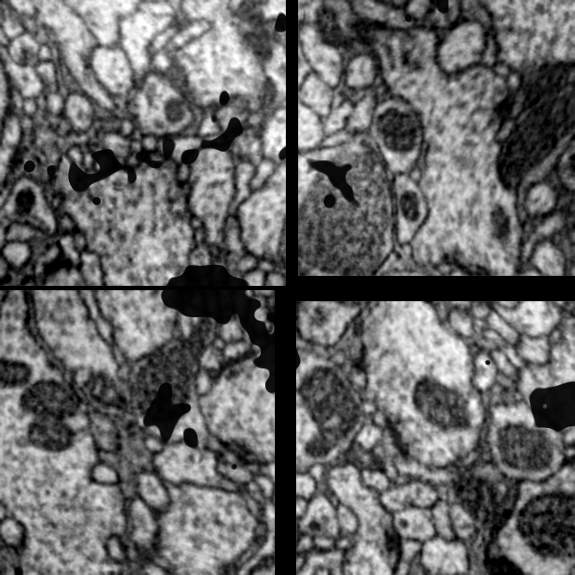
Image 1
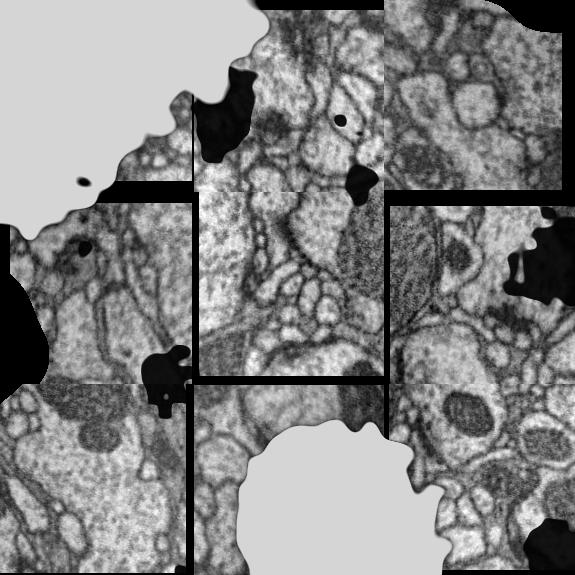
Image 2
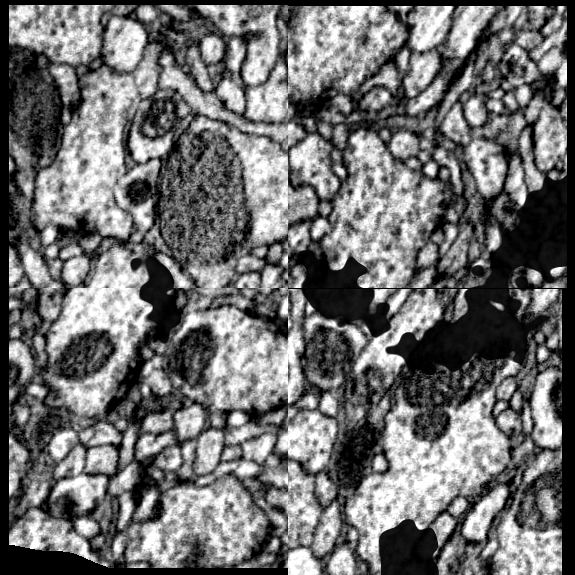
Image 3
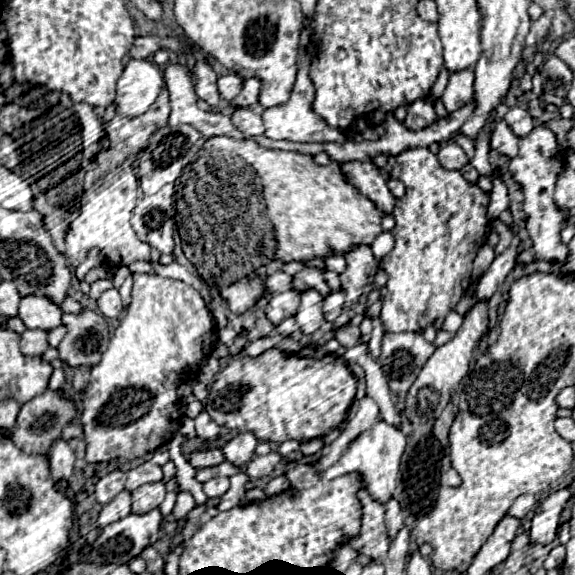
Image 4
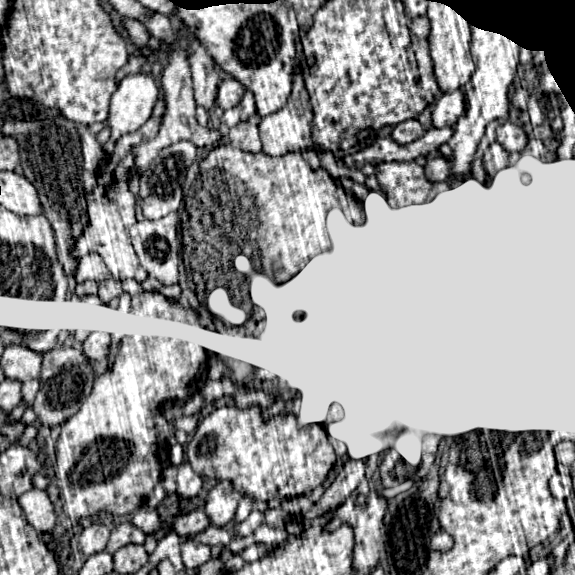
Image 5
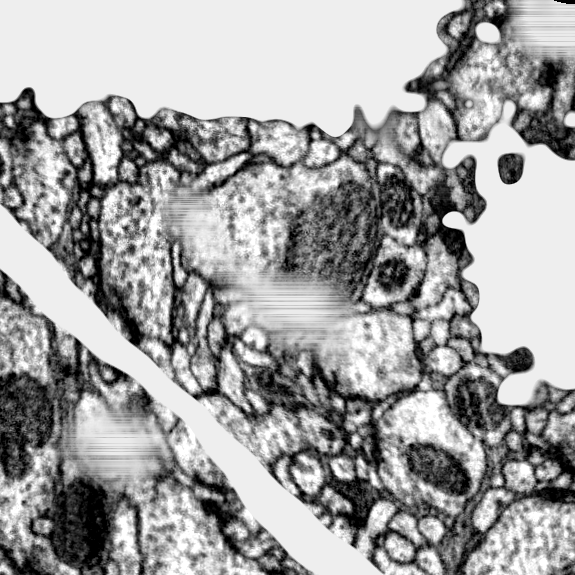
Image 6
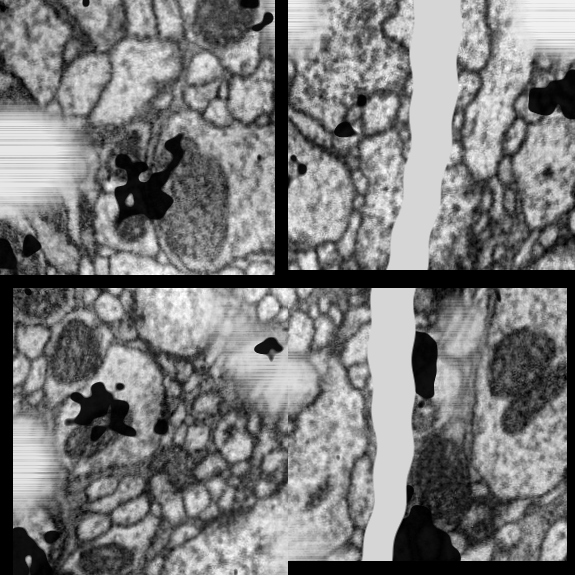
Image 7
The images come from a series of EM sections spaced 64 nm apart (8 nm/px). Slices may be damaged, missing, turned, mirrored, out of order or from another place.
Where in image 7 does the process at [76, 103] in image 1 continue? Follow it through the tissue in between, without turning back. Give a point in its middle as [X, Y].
[516, 136]

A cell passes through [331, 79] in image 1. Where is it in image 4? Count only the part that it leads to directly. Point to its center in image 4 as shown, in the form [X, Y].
[248, 98]

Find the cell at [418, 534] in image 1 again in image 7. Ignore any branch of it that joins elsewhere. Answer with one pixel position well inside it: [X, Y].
[130, 513]

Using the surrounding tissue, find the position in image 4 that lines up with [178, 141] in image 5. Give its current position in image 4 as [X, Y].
[176, 125]

